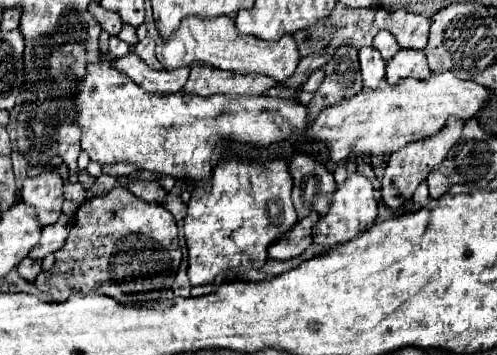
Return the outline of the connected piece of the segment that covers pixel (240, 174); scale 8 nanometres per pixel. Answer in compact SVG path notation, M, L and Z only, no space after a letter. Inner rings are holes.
M224 154L212 172L210 188L198 186L192 190L188 214L184 218L184 236L190 252L188 278L194 286L208 284L218 272L262 268L268 246L296 224L296 210L292 206L292 174L286 160L276 162L248 162L238 154ZM246 176L250 176L252 192L246 194Z

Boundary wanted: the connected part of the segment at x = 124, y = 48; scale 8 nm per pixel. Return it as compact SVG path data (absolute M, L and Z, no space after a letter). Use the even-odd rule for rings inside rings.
M110 36L110 52L108 52L110 58L122 58L128 52L130 52L130 44L122 42L118 36Z

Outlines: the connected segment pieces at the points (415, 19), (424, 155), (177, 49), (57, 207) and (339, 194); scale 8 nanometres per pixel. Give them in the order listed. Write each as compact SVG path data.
M376 10L376 22L380 30L388 30L400 48L418 48L424 50L428 42L430 20L426 16L412 14L408 10Z
M452 118L444 124L444 128L436 134L436 136L430 136L430 138L422 138L422 140L416 140L412 144L406 144L404 148L400 148L398 152L394 152L388 160L388 166L386 166L386 172L384 172L384 180L382 180L382 200L388 208L396 210L400 208L406 200L412 198L416 186L420 182L426 180L426 176L430 174L430 170L434 166L438 166L446 154L450 152L450 148L456 144L456 140L460 138L462 134L462 126L464 126L464 120L458 120L458 118Z
M186 16L180 22L180 28L170 38L158 40L156 56L164 64L166 70L176 70L176 68L194 66L194 64L208 64L220 70L230 70L230 72L264 74L278 82L288 80L302 58L292 34L286 34L276 42L266 42L256 36L240 34L230 16L218 16L218 18Z
M44 170L34 178L26 178L22 186L22 200L36 208L42 226L58 222L62 214L62 176L56 170Z
M350 174L344 180L344 184L336 188L330 202L330 210L314 224L312 236L314 236L314 242L320 246L338 246L356 238L360 232L372 226L374 220L376 220L376 200L374 200L372 182L362 174Z

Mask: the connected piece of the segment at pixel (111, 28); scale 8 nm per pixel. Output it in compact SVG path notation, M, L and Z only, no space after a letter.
M90 4L90 12L96 16L96 20L100 22L102 30L110 32L110 34L118 34L122 30L122 18L118 16L118 12L110 12L106 8L102 8L100 4Z

